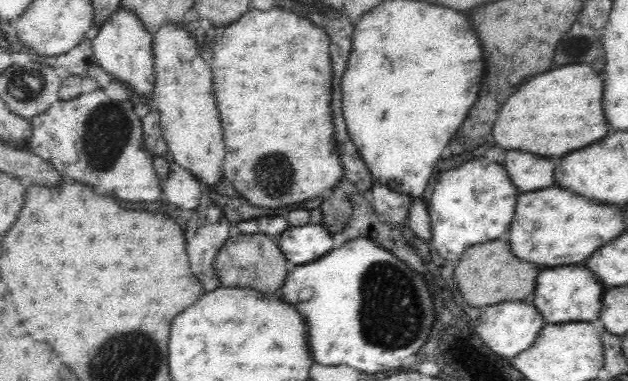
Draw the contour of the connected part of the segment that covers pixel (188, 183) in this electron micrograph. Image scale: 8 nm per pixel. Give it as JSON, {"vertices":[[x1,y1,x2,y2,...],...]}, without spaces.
{"vertices":[[171,152,164,154,170,168,168,177,160,183,163,194,169,203,181,210,195,210,200,206,199,200,203,196,199,181,175,161]]}

